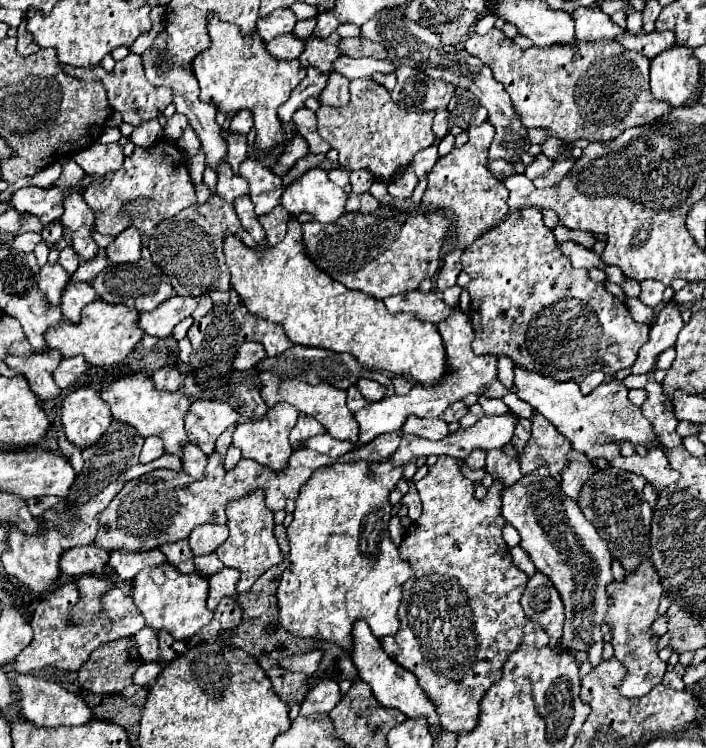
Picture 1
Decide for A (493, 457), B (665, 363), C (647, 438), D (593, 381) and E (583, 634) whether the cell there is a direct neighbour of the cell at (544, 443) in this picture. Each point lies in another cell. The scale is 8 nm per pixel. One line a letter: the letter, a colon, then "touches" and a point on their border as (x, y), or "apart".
A: touches (519, 465)
B: apart
C: touches (555, 427)
D: apart
E: touches (548, 473)

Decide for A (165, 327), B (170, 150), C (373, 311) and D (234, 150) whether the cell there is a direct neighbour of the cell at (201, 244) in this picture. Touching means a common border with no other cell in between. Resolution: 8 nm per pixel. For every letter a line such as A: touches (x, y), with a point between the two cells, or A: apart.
A: touches (185, 295)
B: touches (171, 217)
C: touches (225, 256)
D: apart

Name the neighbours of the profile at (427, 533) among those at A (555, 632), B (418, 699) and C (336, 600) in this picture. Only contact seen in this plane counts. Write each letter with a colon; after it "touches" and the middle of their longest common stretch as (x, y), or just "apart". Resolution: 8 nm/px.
A: touches (529, 618)
B: touches (415, 678)
C: touches (402, 594)

